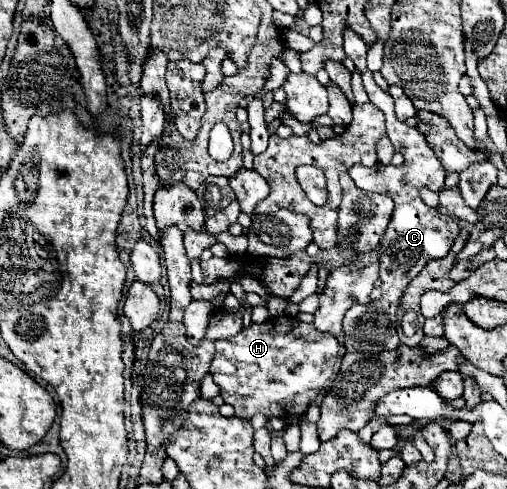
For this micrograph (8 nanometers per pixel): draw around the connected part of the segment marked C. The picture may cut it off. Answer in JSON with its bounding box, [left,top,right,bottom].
[343,27,459,305]

